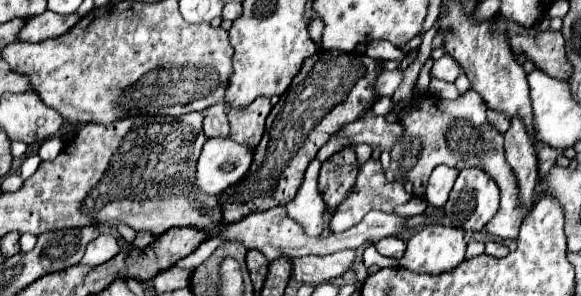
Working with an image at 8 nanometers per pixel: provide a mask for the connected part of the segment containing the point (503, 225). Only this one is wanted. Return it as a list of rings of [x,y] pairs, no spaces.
[[[473,89],[453,101],[439,99],[433,95],[425,95],[417,99],[409,109],[409,113],[405,115],[405,119],[401,119],[401,123],[407,129],[405,139],[421,141],[421,153],[417,155],[415,167],[405,171],[403,175],[407,181],[413,183],[413,195],[423,197],[427,179],[437,165],[449,165],[457,169],[463,169],[463,167],[485,169],[489,175],[493,175],[493,179],[501,189],[499,211],[487,223],[485,229],[501,239],[515,239],[523,219],[523,211],[519,209],[519,199],[517,199],[517,183],[515,183],[515,175],[511,173],[511,167],[505,163],[505,157],[503,157],[503,137],[487,123],[485,111],[487,111],[487,105]]]

